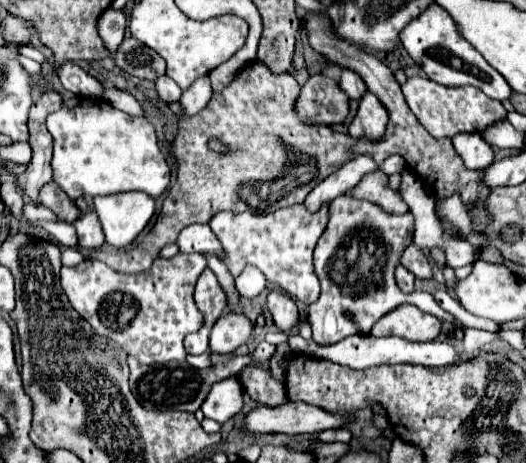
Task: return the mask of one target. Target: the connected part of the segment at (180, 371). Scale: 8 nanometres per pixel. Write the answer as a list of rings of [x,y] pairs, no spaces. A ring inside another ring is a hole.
[[[260,343],[256,347],[254,353],[244,355],[244,357],[232,357],[228,361],[222,361],[218,365],[210,365],[208,369],[194,369],[192,365],[188,365],[186,361],[170,361],[170,363],[162,363],[162,365],[142,365],[136,357],[128,357],[130,363],[130,389],[134,393],[134,397],[138,399],[138,403],[144,409],[152,409],[152,411],[170,411],[170,409],[178,409],[178,411],[198,411],[202,401],[206,399],[210,387],[218,381],[218,379],[226,379],[226,377],[234,377],[240,373],[242,367],[250,365],[252,361],[262,361],[262,359],[270,359],[274,355],[276,347],[270,343]]]

